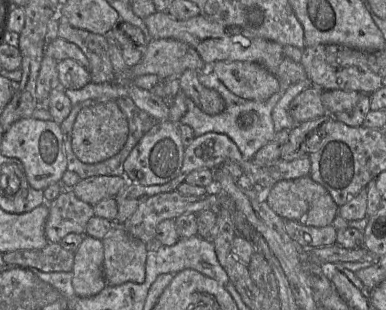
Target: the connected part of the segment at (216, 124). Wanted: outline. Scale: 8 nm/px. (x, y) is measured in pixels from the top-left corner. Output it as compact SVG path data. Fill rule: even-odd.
M209 66L202 71L198 71L197 79L203 86L213 89L221 95L225 102L224 110L216 115L208 115L183 91L179 91L172 99L169 120L177 125L183 123L190 126L195 137L209 132L225 134L237 145L245 160L252 160L257 151L269 143L276 134L272 120L272 110L291 84L279 80L280 86L276 93L267 100L254 101L238 97L232 93L211 71Z

